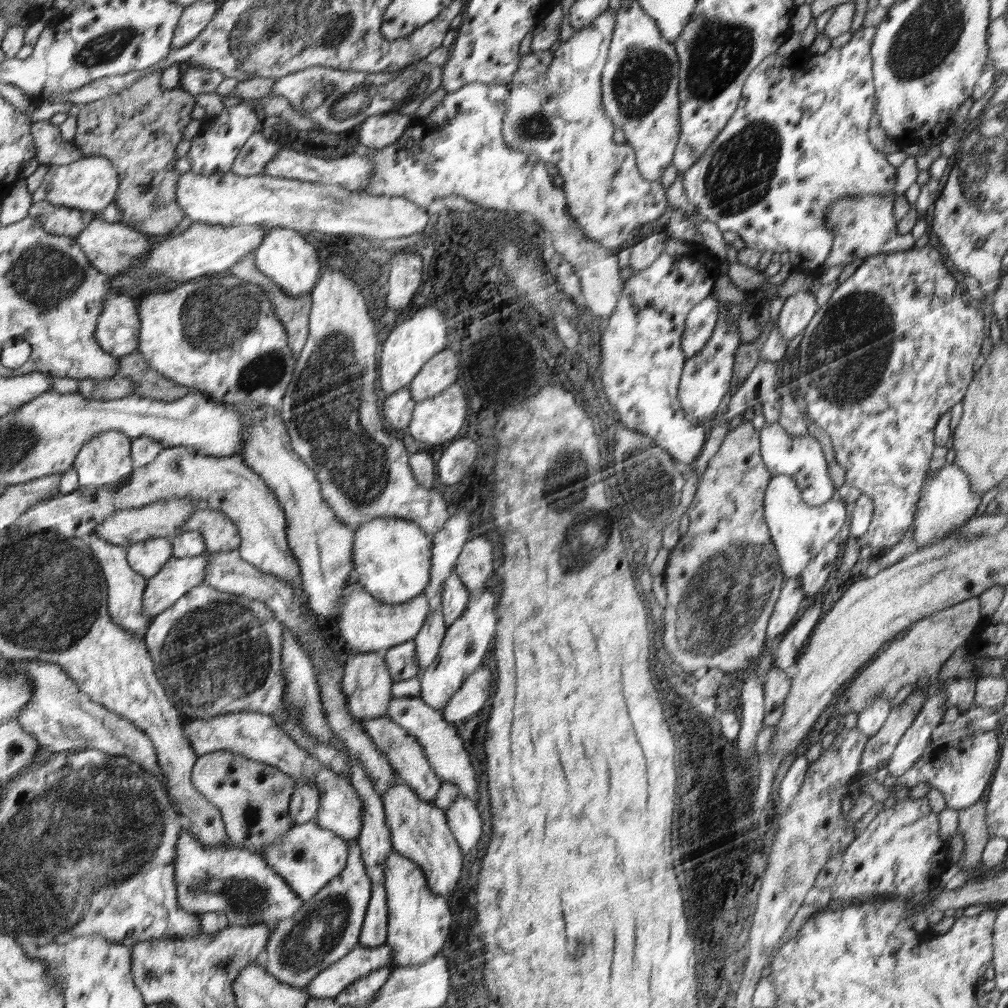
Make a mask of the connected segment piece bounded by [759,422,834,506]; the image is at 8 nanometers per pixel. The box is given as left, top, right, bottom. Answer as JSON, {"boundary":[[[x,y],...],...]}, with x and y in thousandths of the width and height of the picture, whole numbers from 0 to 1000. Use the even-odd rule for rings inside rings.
{"boundary":[[[771,419],[760,421],[754,427],[753,433],[756,435],[758,460],[770,472],[782,471],[789,473],[790,480],[796,486],[796,495],[800,500],[813,502],[825,494],[825,488],[827,488],[826,476],[823,476],[823,472],[821,472],[821,464],[819,464],[821,458],[817,456],[813,438],[810,438],[802,431],[786,433],[777,422]]]}

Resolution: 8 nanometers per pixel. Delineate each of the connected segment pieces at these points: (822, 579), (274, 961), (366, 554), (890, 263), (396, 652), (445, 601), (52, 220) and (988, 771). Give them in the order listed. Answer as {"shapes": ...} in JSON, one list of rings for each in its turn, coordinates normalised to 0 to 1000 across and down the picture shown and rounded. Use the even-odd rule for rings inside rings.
{"shapes":[[[[829,532],[813,546],[812,553],[801,560],[801,563],[796,567],[794,576],[798,585],[798,591],[802,594],[812,592],[815,582],[822,577],[823,569],[829,564],[831,556],[832,533]]],[[[349,831],[344,835],[346,851],[342,863],[329,872],[325,881],[320,881],[309,892],[301,894],[292,908],[278,914],[265,931],[264,942],[261,944],[264,964],[286,978],[300,981],[313,967],[335,955],[356,937],[369,882],[354,832]]],[[[373,514],[352,524],[351,570],[373,596],[381,599],[405,598],[418,591],[429,570],[430,544],[419,523],[402,514]]],[[[921,242],[915,246],[906,245],[895,250],[871,252],[856,257],[848,270],[835,282],[832,282],[819,302],[813,306],[810,313],[806,314],[806,321],[802,322],[802,329],[793,342],[794,365],[790,377],[793,379],[793,391],[799,394],[797,408],[802,418],[813,423],[825,438],[829,458],[838,466],[838,478],[861,491],[866,498],[867,506],[864,519],[858,532],[853,535],[856,540],[864,541],[870,547],[874,544],[887,543],[895,536],[895,532],[904,526],[907,512],[910,508],[914,487],[918,473],[921,471],[921,460],[924,460],[925,446],[927,446],[927,423],[936,411],[938,411],[946,401],[957,395],[958,385],[964,379],[964,361],[972,351],[972,343],[976,337],[976,321],[974,312],[962,306],[958,300],[952,298],[950,282],[940,266],[935,260],[933,250],[929,245]]],[[[410,635],[385,644],[383,657],[391,677],[405,676],[409,672],[417,670],[417,660],[415,660]]],[[[451,566],[440,575],[438,591],[439,615],[444,623],[458,611],[467,591]]],[[[44,198],[36,200],[29,213],[41,218],[49,231],[77,236],[100,211],[56,204],[49,198]]],[[[990,724],[971,725],[956,732],[954,736],[956,742],[942,741],[938,758],[933,760],[933,764],[909,764],[906,761],[890,773],[893,780],[904,783],[909,777],[920,776],[924,782],[929,782],[937,788],[939,801],[946,804],[952,805],[970,796],[980,776],[984,774],[984,770],[987,770],[986,764],[989,764],[988,758],[991,758],[990,748],[994,748],[992,738],[990,738]]]]}

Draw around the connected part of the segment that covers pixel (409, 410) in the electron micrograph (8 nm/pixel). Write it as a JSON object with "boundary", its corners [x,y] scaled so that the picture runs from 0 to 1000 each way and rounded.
{"boundary":[[[406,382],[379,396],[381,417],[384,417],[385,425],[403,431],[408,421],[408,415],[412,408],[413,399],[409,394]]]}

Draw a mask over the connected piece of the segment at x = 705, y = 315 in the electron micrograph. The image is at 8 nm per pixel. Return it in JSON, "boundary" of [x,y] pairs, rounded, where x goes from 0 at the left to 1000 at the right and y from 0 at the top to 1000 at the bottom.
{"boundary":[[[702,295],[695,298],[683,311],[676,337],[677,347],[682,355],[693,351],[706,336],[713,317],[713,303],[708,295]]]}

